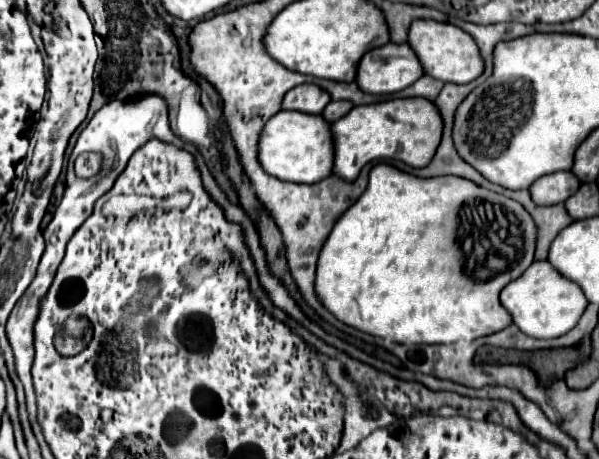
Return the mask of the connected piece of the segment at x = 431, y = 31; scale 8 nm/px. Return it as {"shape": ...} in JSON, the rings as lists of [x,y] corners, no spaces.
{"shape":[[[431,19],[413,21],[409,27],[407,43],[417,53],[417,59],[423,65],[425,75],[439,79],[443,83],[471,83],[483,73],[483,61],[475,41],[451,23],[437,23]]]}

